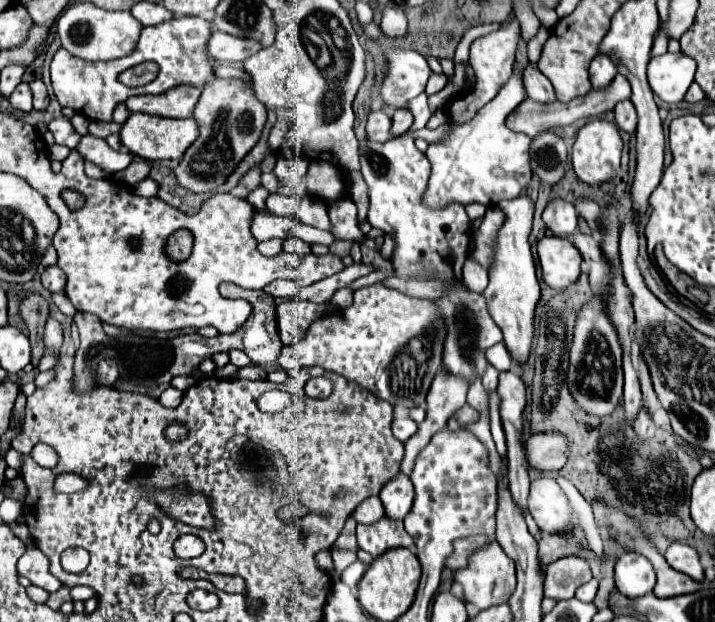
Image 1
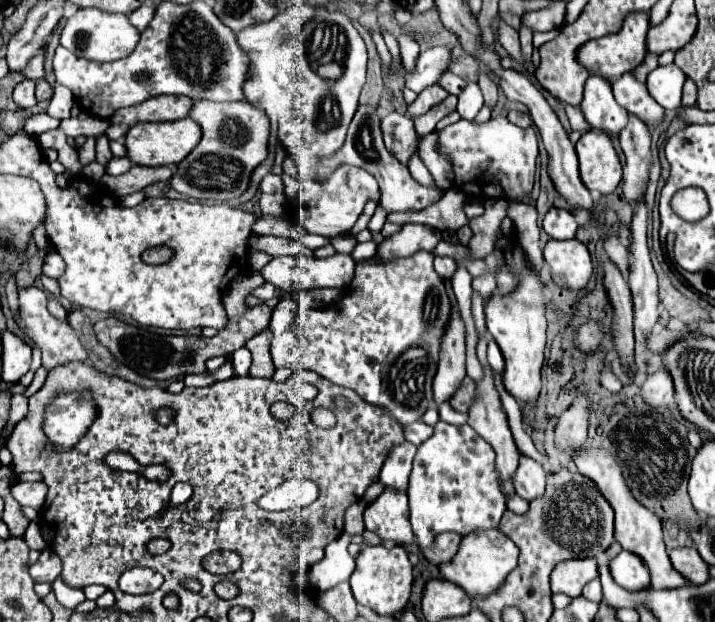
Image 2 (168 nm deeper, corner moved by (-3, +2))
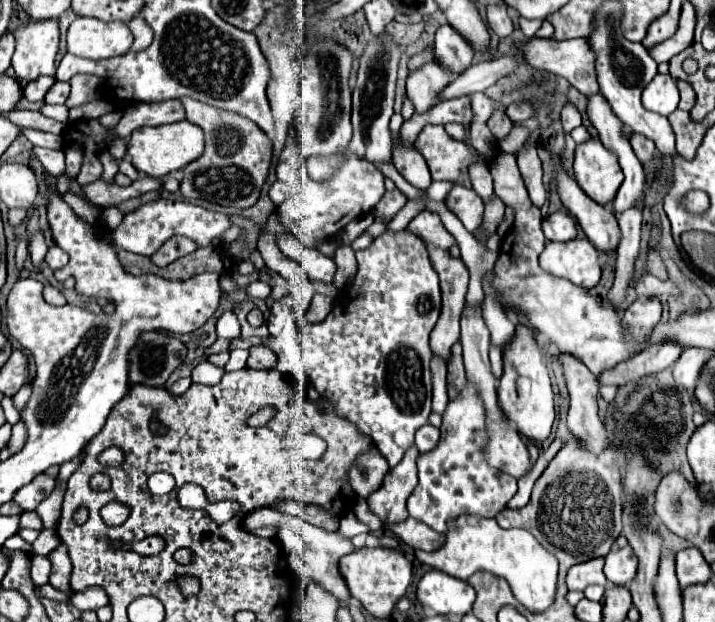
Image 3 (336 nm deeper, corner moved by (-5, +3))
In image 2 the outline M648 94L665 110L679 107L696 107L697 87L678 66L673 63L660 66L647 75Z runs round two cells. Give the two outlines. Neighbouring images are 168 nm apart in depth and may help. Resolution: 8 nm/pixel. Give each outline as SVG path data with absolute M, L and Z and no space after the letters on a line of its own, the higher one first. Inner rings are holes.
M673 63L660 66L647 75L648 94L665 110L676 111L681 107L681 98L686 75Z
M686 77L683 84L681 107L696 107L697 87L690 78Z

